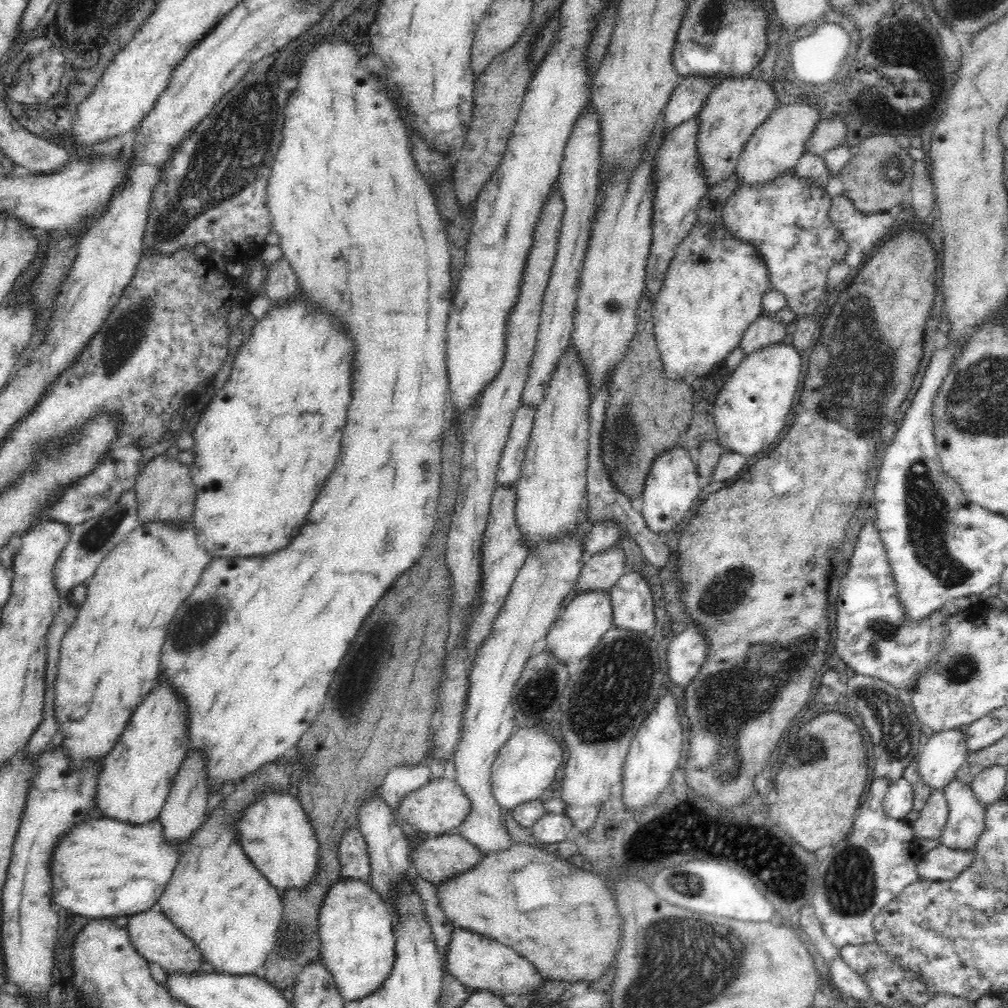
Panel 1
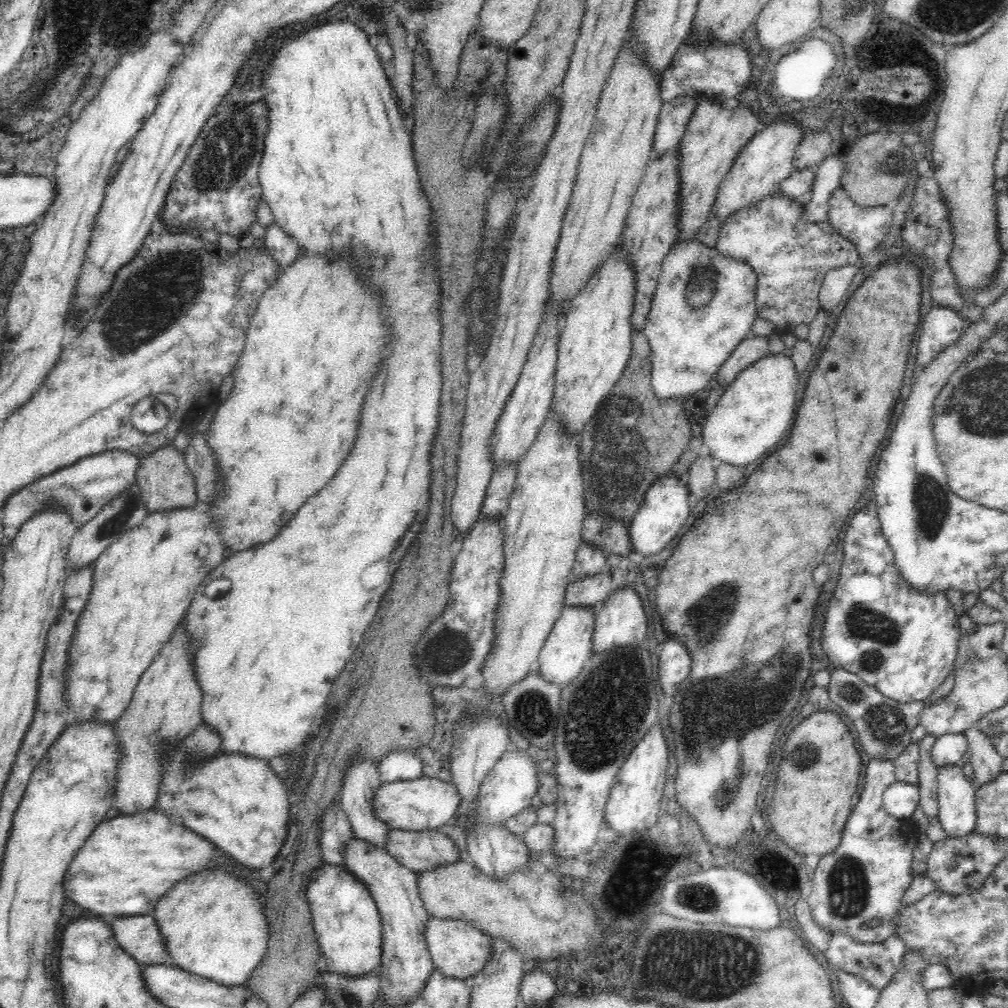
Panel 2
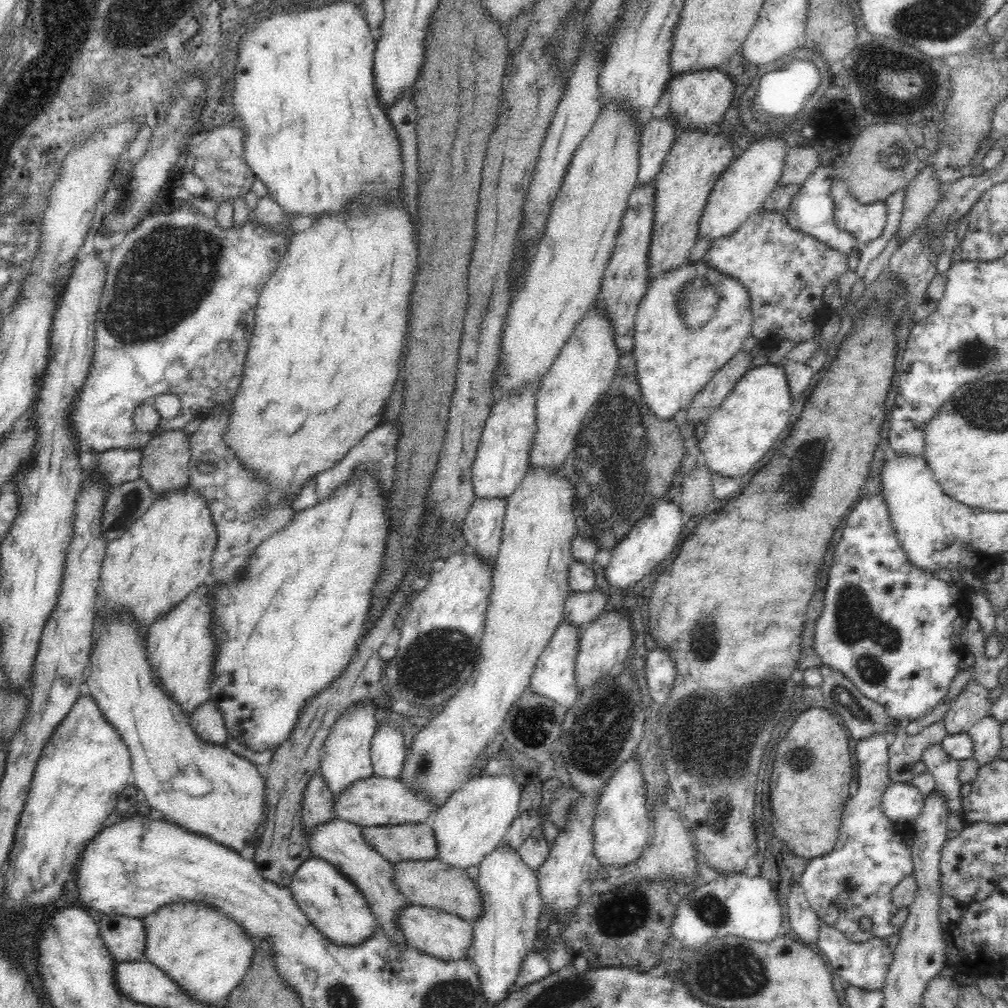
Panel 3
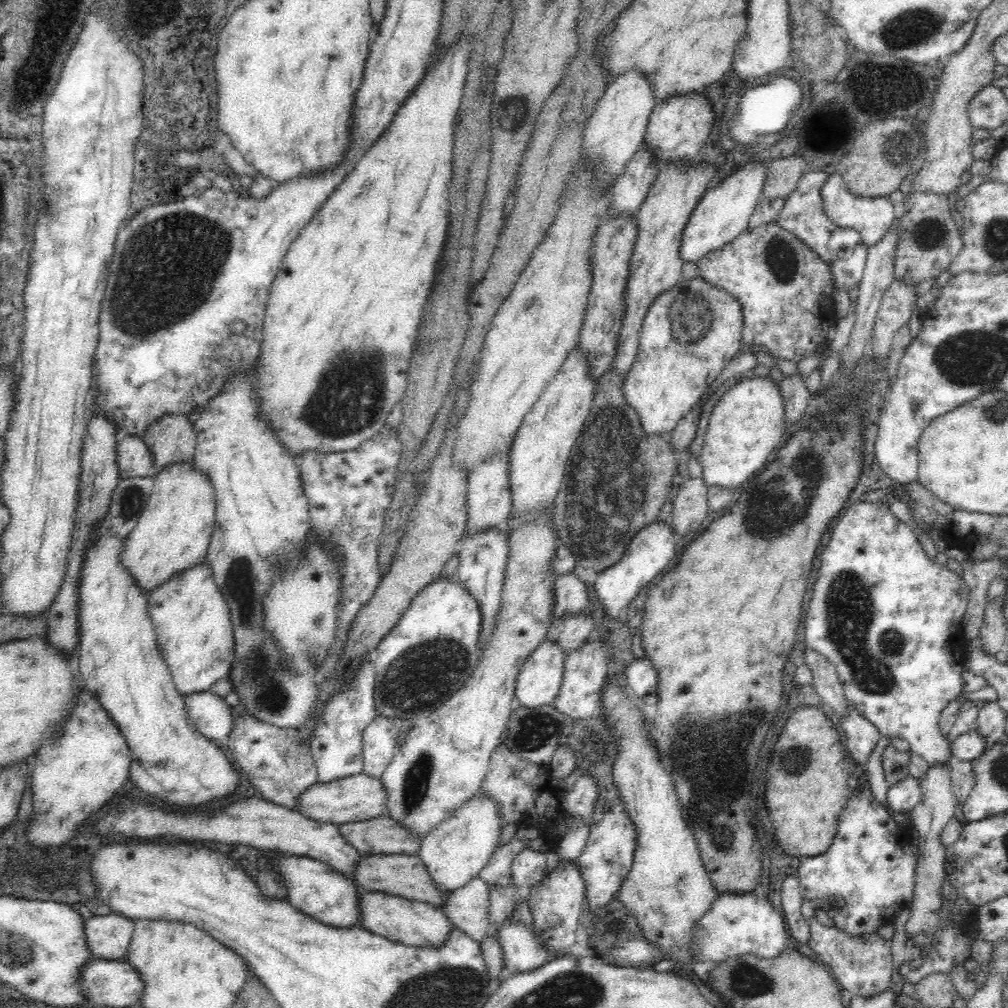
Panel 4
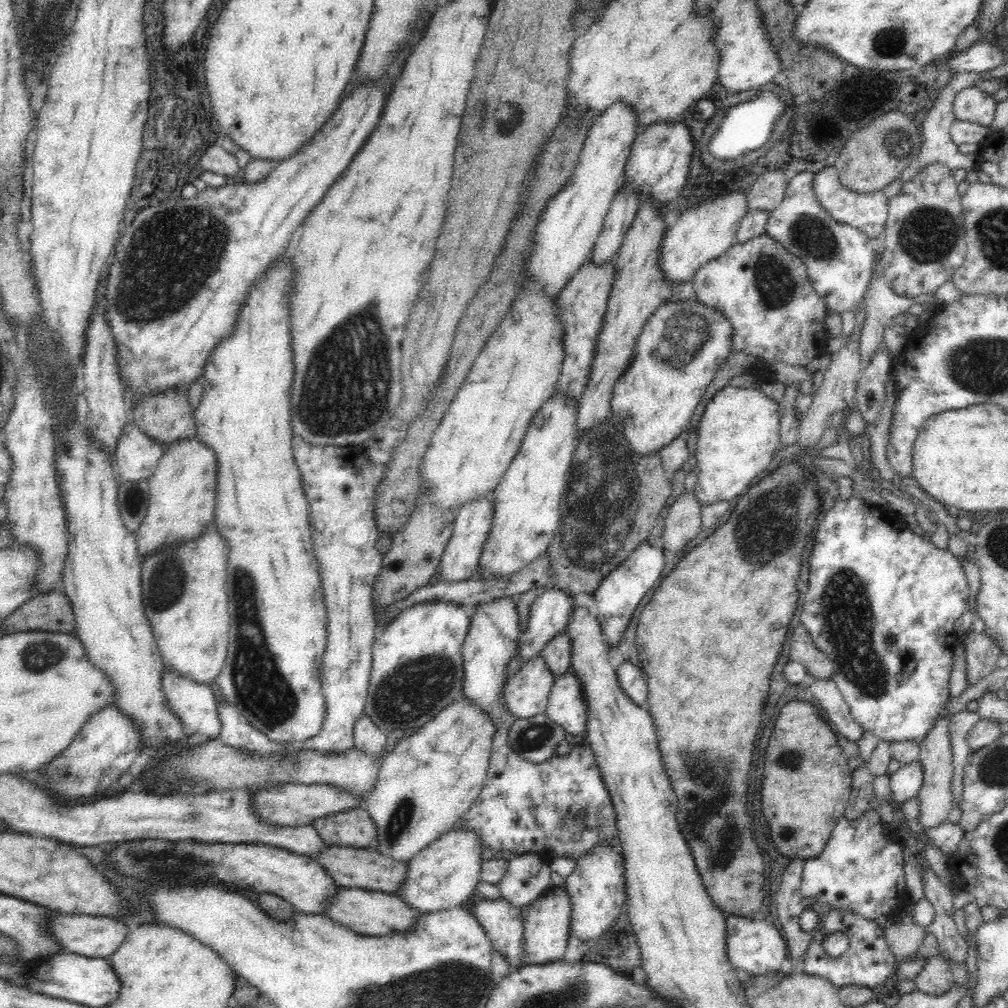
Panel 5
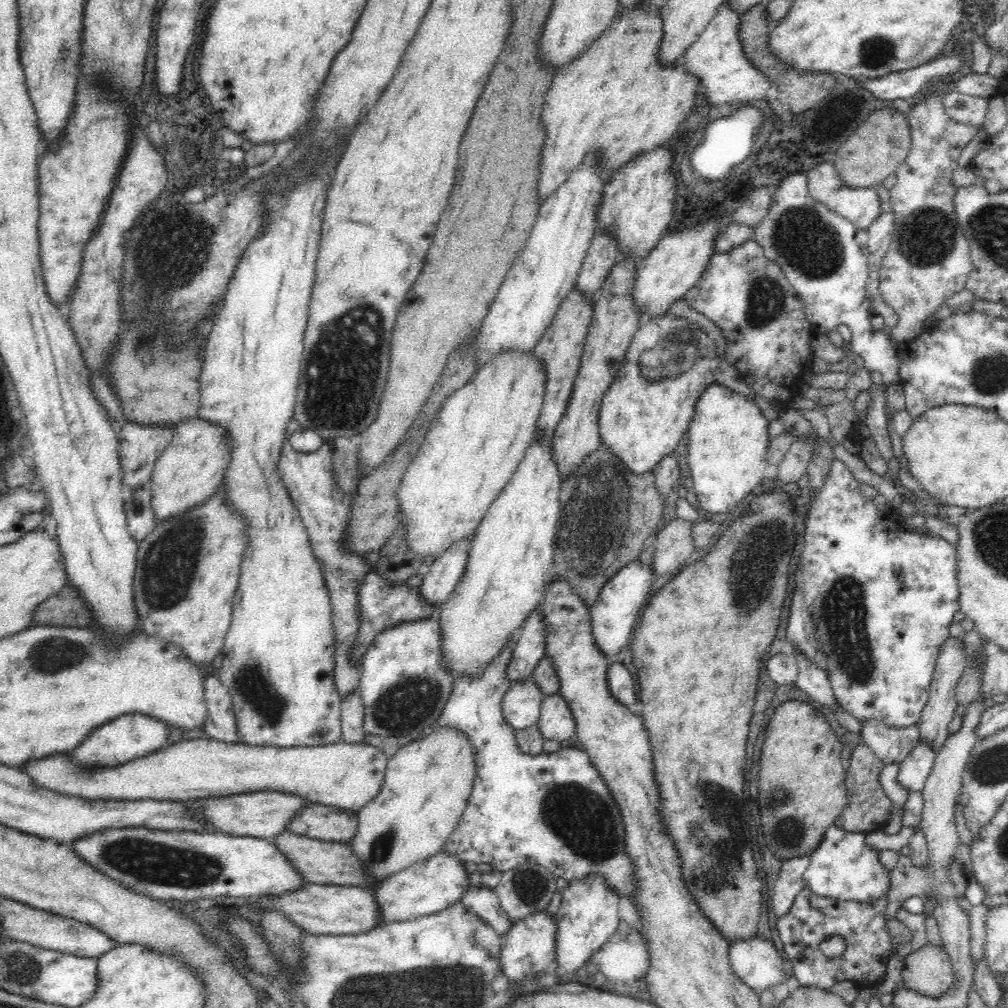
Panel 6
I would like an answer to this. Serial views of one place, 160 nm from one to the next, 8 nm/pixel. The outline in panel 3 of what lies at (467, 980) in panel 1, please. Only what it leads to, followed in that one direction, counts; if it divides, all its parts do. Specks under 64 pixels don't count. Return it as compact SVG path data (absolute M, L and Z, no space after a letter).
M408 904L396 910L396 927L404 935L405 943L410 947L440 959L440 961L456 961L470 957L473 944L473 922L460 918L432 906Z

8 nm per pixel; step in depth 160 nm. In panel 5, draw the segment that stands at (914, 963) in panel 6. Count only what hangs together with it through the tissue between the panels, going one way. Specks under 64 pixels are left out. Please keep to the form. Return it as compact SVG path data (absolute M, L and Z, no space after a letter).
M940 955L926 958L923 970L914 978L916 990L926 994L942 994L954 984L950 966Z

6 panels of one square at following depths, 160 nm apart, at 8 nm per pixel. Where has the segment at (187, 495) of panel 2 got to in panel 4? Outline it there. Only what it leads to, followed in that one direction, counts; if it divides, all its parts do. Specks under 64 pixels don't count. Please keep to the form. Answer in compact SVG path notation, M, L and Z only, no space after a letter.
M164 414L144 430L145 445L151 450L156 469L163 470L169 463L193 460L197 436L186 414Z

